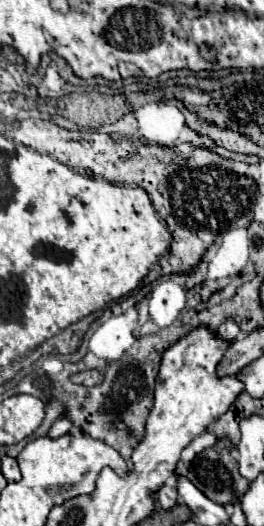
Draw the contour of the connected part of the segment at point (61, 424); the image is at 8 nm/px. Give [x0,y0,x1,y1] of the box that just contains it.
[48,417,72,439]

